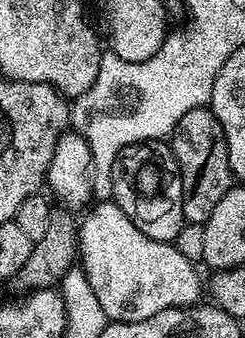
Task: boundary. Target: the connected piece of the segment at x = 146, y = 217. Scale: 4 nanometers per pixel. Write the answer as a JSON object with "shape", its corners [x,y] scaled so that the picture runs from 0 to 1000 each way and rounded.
{"shape":[[[592,420],[584,426],[535,426],[514,432],[473,462],[473,485],[457,494],[457,559],[453,589],[502,621],[506,636],[547,657],[580,692],[629,704],[665,722],[694,722],[735,707],[735,683],[755,669],[751,636],[743,633],[743,527],[727,503],[727,479],[702,464],[682,435],[637,420]]]}

